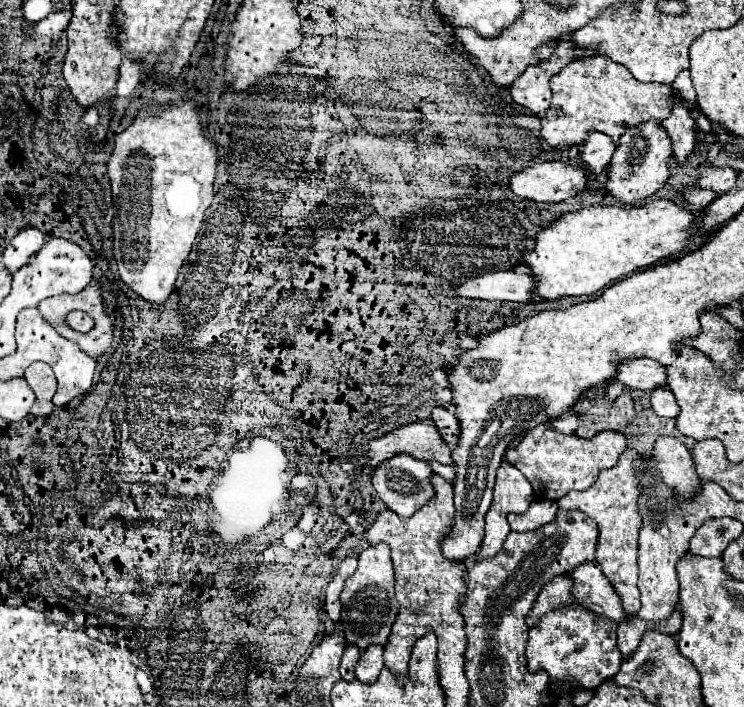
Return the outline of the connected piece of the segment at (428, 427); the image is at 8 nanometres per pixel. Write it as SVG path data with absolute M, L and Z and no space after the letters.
M432 420L402 426L368 444L370 466L380 464L386 458L392 458L394 454L410 454L420 460L436 460L440 464L454 466L450 448L442 442L442 436L438 434L438 428Z

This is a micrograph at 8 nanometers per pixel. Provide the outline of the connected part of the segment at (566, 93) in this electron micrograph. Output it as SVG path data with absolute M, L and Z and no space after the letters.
M606 56L580 58L564 66L552 80L552 104L542 118L542 138L552 146L560 148L564 144L582 144L590 130L608 134L616 144L618 138L632 126L646 120L658 120L670 116L672 108L672 86L638 82L626 66L612 62Z

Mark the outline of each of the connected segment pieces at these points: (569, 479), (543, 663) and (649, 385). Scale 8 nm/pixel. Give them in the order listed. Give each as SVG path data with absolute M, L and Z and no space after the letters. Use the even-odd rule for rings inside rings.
M546 430L540 440L524 436L518 444L520 462L516 468L530 480L536 498L560 500L572 490L588 490L598 472L616 466L622 450L626 448L626 438L620 432L598 432L594 438L584 440L578 436L564 436L554 430ZM586 452L586 454L584 454Z
M582 606L554 610L542 616L538 626L530 628L526 644L526 660L530 670L546 670L554 680L576 680L582 688L596 688L606 678L618 674L622 654L616 646L616 622L594 614Z
M636 358L622 362L618 366L618 376L616 376L616 380L620 380L622 384L644 392L652 392L656 388L668 386L666 378L668 378L666 366L650 358Z

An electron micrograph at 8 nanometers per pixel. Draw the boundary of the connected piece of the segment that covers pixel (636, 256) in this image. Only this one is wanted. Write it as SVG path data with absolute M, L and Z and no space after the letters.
M652 200L644 206L620 208L620 206L588 206L576 212L568 212L558 218L552 226L544 228L536 238L536 248L526 254L524 264L528 264L538 280L536 298L542 300L558 300L566 296L592 296L604 286L640 270L646 266L654 266L662 258L682 252L688 246L688 240L696 232L696 214L674 200Z

